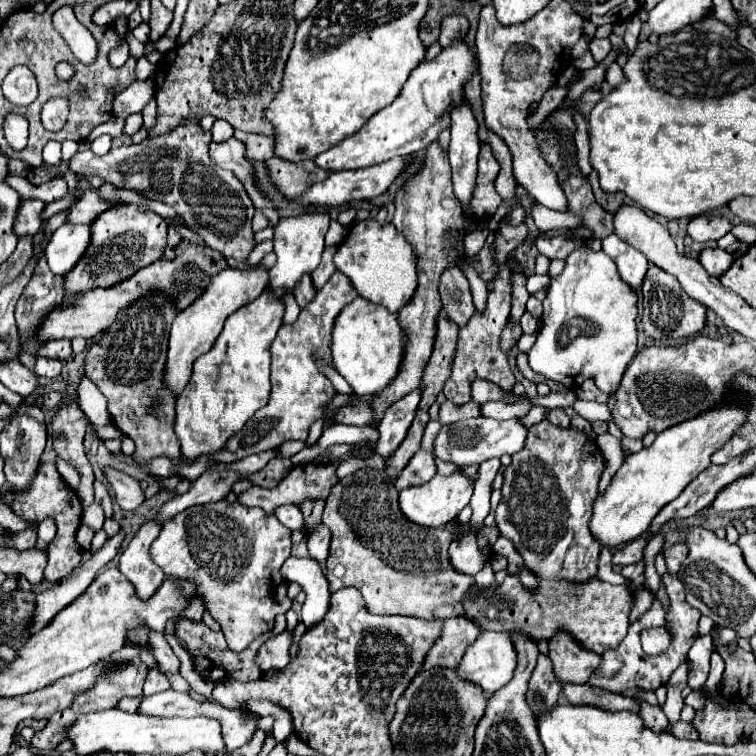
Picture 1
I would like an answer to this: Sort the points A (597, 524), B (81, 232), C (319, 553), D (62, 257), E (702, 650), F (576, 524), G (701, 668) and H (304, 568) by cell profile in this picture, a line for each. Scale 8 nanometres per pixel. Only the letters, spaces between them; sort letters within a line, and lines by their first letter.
A
B D
C
E G
F
H

